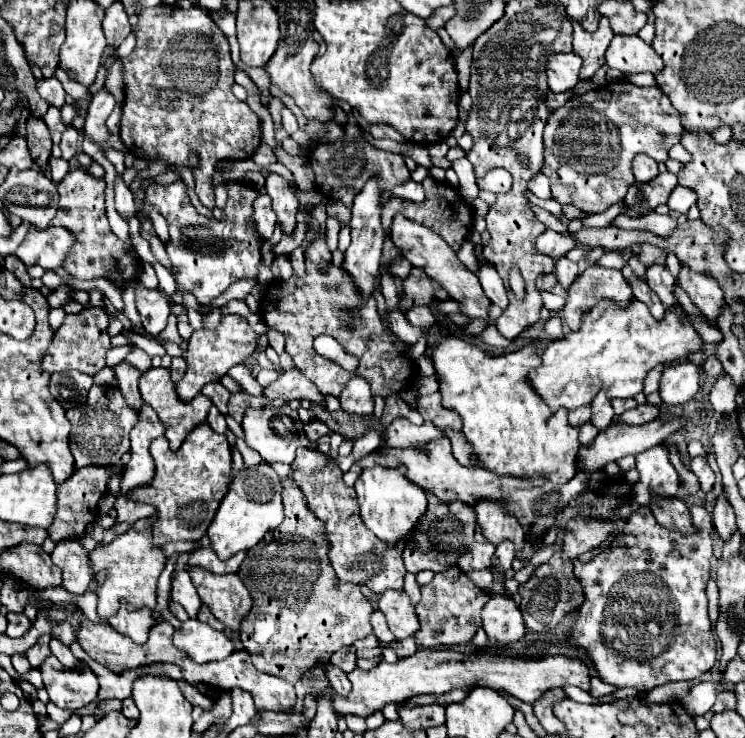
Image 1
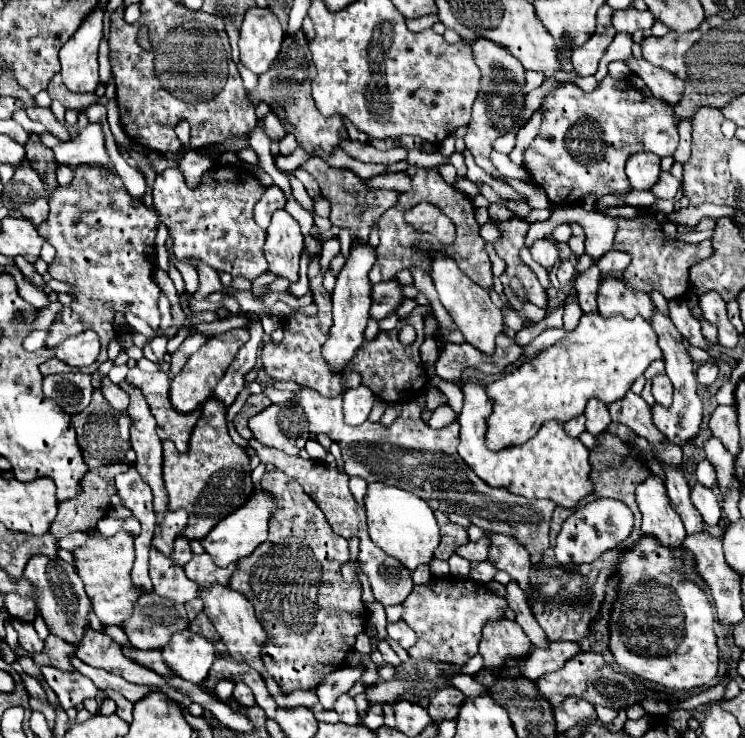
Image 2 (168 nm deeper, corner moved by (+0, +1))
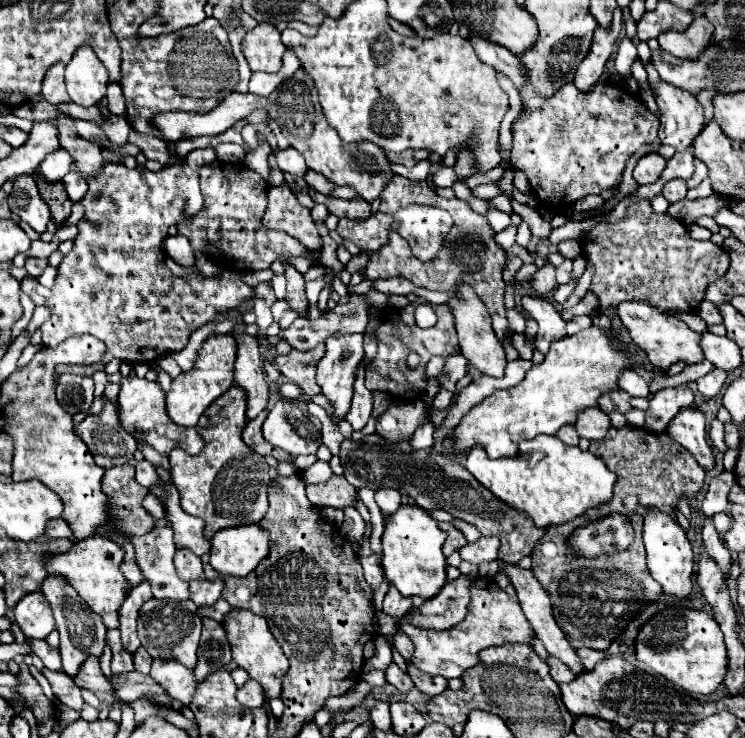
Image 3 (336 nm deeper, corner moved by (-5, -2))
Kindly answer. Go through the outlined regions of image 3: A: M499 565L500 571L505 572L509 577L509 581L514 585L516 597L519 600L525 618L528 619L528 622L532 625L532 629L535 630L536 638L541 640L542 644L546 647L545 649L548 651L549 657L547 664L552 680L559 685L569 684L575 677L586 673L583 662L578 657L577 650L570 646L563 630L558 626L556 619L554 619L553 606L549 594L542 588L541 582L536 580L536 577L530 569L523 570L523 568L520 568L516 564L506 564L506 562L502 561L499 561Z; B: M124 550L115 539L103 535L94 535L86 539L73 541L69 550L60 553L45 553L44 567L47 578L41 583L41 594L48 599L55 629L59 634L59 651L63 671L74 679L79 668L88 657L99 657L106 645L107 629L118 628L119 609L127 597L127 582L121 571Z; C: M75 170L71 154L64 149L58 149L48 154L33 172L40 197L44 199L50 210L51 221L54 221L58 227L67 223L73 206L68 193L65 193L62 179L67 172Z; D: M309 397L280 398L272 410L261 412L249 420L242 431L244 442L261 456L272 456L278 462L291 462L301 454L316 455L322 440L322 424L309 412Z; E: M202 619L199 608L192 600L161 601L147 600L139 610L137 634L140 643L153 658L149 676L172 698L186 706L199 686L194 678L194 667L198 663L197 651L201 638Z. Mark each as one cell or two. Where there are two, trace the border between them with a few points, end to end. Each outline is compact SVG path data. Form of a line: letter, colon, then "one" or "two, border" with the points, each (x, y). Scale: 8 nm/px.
A: two, border (549, 656), (552, 655), (559, 659), (575, 676)
B: two, border (47, 576), (60, 576), (101, 618), (102, 623), (107, 628)
C: two, border (36, 178), (41, 178), (49, 183), (61, 181)
D: two, border (267, 411), (261, 425), (263, 437), (294, 457)
E: two, border (153, 660), (174, 659), (193, 669)

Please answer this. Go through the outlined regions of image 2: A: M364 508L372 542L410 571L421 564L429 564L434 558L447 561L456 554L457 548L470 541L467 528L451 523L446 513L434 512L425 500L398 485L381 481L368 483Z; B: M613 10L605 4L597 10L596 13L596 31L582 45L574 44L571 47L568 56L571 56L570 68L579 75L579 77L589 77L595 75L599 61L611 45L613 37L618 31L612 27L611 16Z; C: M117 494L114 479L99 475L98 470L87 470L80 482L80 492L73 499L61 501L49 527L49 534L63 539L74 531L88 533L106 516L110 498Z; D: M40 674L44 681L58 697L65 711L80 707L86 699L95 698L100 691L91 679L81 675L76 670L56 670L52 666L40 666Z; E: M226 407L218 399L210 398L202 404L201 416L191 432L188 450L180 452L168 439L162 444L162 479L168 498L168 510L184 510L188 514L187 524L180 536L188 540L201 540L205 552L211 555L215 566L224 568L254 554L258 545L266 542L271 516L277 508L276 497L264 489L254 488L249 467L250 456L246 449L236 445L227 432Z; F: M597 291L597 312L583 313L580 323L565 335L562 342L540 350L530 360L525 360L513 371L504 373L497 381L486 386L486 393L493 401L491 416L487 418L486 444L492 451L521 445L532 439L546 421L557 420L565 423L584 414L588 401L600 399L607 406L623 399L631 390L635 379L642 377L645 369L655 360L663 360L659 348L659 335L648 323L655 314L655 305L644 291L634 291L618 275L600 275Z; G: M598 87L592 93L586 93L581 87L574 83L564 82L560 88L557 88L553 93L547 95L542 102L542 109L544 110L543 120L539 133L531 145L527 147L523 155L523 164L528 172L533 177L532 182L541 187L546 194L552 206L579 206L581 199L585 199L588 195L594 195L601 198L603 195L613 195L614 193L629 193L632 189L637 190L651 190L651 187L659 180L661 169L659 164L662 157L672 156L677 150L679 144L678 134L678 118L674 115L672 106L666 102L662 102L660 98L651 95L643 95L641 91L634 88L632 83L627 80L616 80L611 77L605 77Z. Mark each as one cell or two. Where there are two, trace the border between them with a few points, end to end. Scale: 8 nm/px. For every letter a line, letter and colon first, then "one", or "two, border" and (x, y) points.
A: two, border (434, 512), (439, 530), (439, 541), (433, 552), (434, 557)
B: one
C: one
D: one
E: two, border (254, 488), (245, 501), (224, 516), (202, 540)
F: two, border (596, 313), (605, 317), (614, 314), (620, 314), (627, 318), (640, 315), (647, 322)
G: two, border (660, 158), (654, 153), (639, 151), (635, 152), (626, 161), (626, 177), (632, 188)

